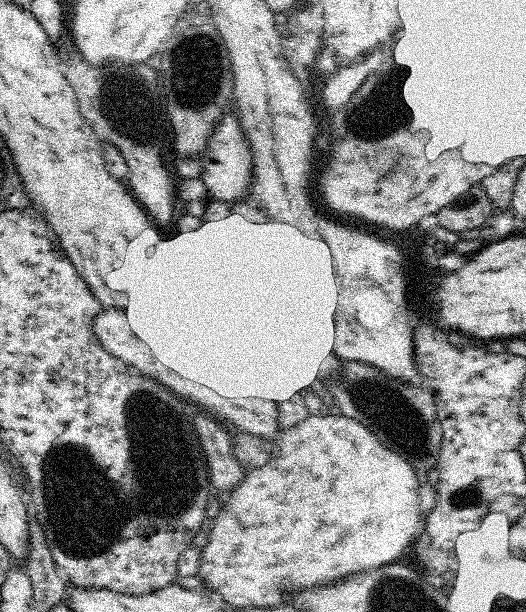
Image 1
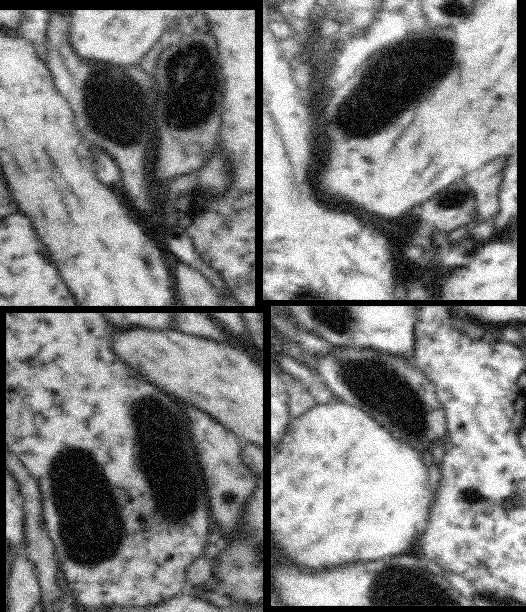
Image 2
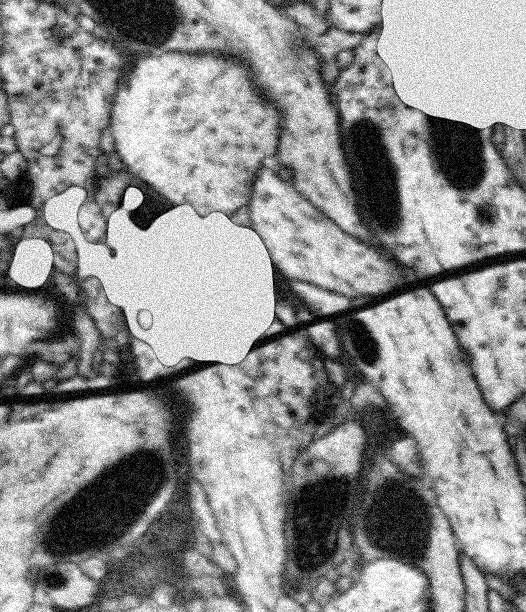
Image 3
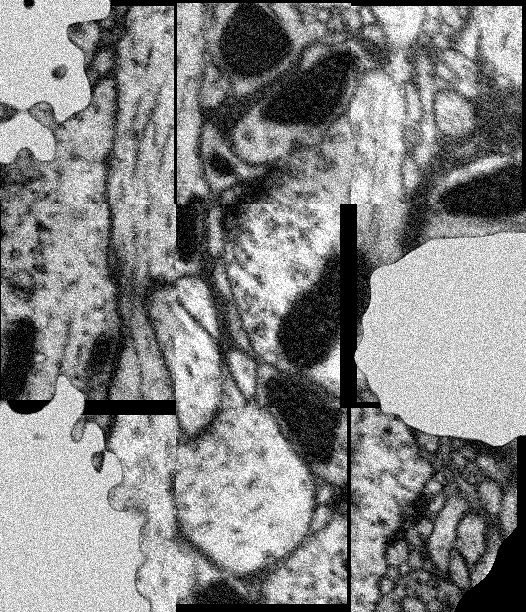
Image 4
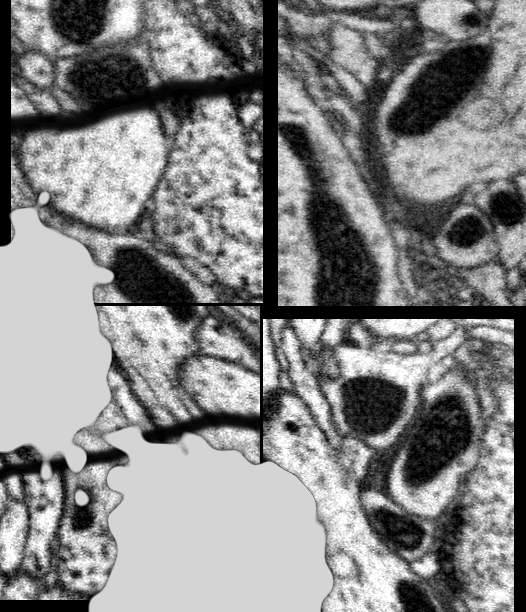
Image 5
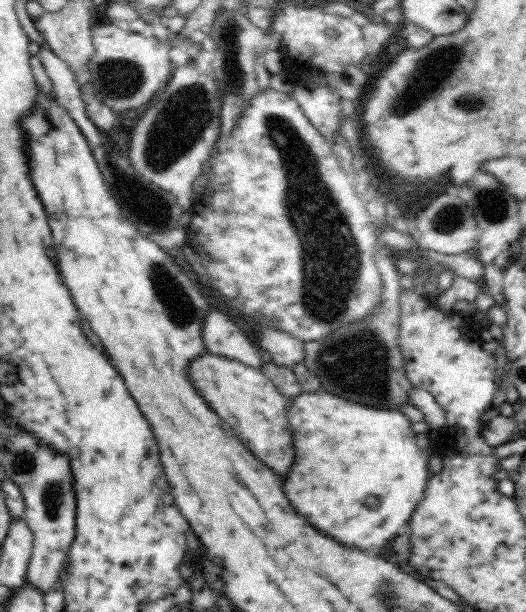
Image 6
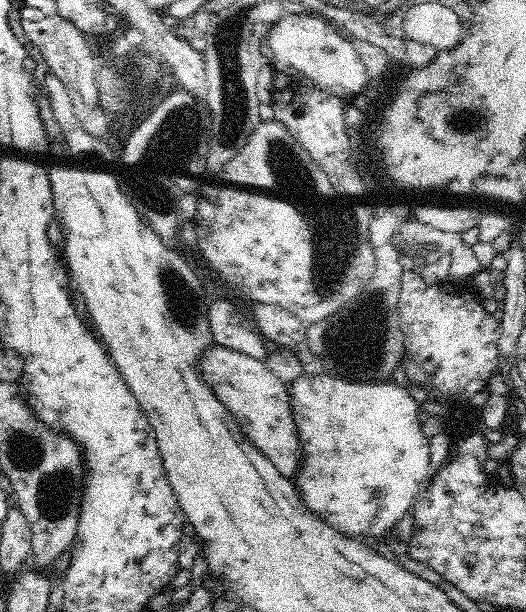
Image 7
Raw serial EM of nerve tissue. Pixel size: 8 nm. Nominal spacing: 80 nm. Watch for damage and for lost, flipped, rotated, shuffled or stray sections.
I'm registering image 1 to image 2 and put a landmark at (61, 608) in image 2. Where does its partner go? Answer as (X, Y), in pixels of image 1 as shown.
(56, 602)

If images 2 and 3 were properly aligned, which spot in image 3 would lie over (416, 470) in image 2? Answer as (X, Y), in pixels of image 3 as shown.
(125, 138)

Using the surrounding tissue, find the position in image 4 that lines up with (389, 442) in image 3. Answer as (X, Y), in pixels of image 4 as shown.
(222, 119)

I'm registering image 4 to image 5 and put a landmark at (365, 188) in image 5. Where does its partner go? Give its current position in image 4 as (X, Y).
(407, 231)

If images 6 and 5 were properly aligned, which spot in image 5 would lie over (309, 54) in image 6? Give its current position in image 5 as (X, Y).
(326, 63)

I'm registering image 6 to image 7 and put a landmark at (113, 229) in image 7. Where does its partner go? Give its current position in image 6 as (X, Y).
(110, 249)

